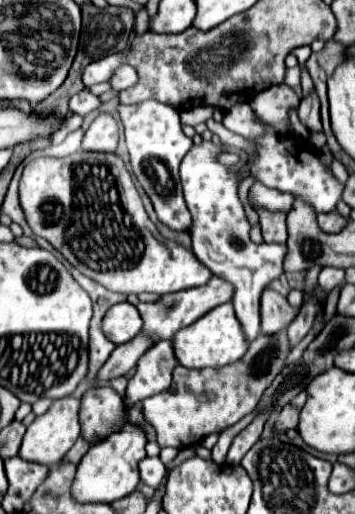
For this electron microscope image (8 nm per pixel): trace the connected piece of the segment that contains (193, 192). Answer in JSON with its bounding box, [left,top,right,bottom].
[181,141,287,343]

